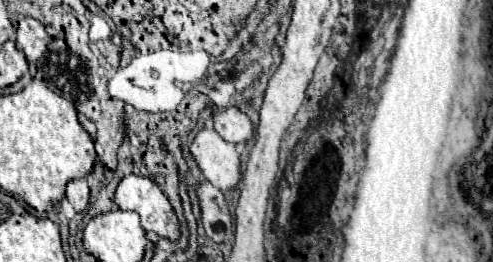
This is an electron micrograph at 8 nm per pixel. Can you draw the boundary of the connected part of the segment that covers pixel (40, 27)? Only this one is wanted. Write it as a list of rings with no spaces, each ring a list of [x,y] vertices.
[[[21,19],[17,25],[17,45],[19,49],[27,55],[29,63],[35,63],[41,59],[41,55],[47,51],[47,45],[51,41],[49,33],[45,31],[45,25],[39,23],[37,19]]]

